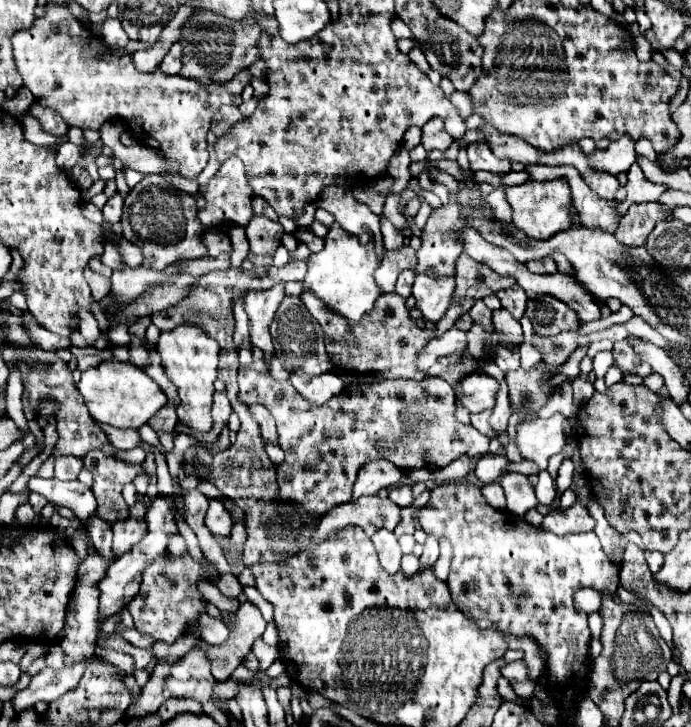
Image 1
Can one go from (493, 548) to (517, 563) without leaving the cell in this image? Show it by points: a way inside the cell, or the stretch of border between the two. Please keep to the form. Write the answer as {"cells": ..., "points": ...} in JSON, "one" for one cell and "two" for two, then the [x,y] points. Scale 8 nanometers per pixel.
{"cells":"one","points":[[515,547]]}

